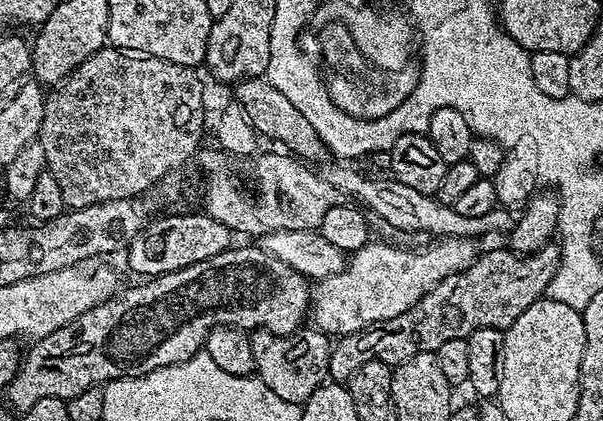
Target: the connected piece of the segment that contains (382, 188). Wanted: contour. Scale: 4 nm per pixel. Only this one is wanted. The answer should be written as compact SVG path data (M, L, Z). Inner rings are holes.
M337 165L327 171L327 178L344 196L349 194L357 200L366 212L378 215L389 226L399 231L427 231L431 237L465 237L479 227L478 220L459 217L452 205L441 203L436 195L419 193L419 189L411 189L411 185L403 185L403 181L392 177L386 179L368 179L360 175L353 165Z

